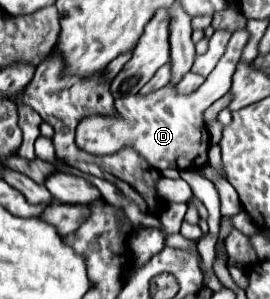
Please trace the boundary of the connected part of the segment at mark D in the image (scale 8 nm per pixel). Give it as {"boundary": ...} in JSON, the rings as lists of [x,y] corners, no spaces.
{"boundary":[[[235,31],[227,43],[223,57],[211,71],[207,81],[191,95],[179,95],[167,85],[149,95],[127,95],[115,99],[119,117],[85,117],[77,127],[77,145],[93,155],[109,155],[121,147],[135,147],[157,169],[191,169],[209,165],[209,133],[205,129],[203,111],[231,89],[231,73],[239,63],[241,51],[249,39],[247,31]]]}

